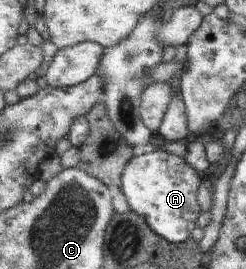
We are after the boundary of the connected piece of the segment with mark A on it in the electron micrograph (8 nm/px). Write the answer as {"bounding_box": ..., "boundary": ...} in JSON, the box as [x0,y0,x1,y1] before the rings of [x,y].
{"bounding_box":[119,150,205,244],"boundary":[[[156,150],[134,156],[124,170],[119,190],[130,209],[144,216],[150,227],[172,243],[179,244],[190,238],[203,211],[198,203],[198,192],[205,179],[184,157]]]}

